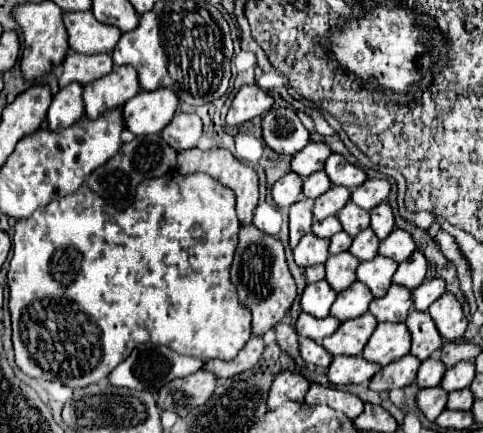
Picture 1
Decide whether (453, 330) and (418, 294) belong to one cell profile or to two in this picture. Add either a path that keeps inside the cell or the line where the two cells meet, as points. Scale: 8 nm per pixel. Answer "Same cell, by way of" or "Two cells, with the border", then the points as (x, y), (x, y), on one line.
Two cells, with the border (428, 311), (429, 307), (435, 301), (437, 301), (437, 299), (439, 299), (441, 295), (444, 295), (447, 292)

